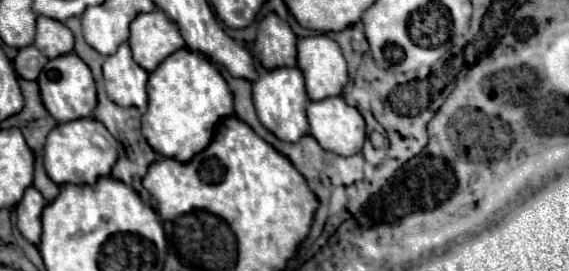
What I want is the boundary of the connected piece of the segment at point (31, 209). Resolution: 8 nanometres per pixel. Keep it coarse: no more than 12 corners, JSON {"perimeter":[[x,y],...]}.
{"perimeter":[[29,187],[17,205],[21,235],[39,245],[43,195]]}

